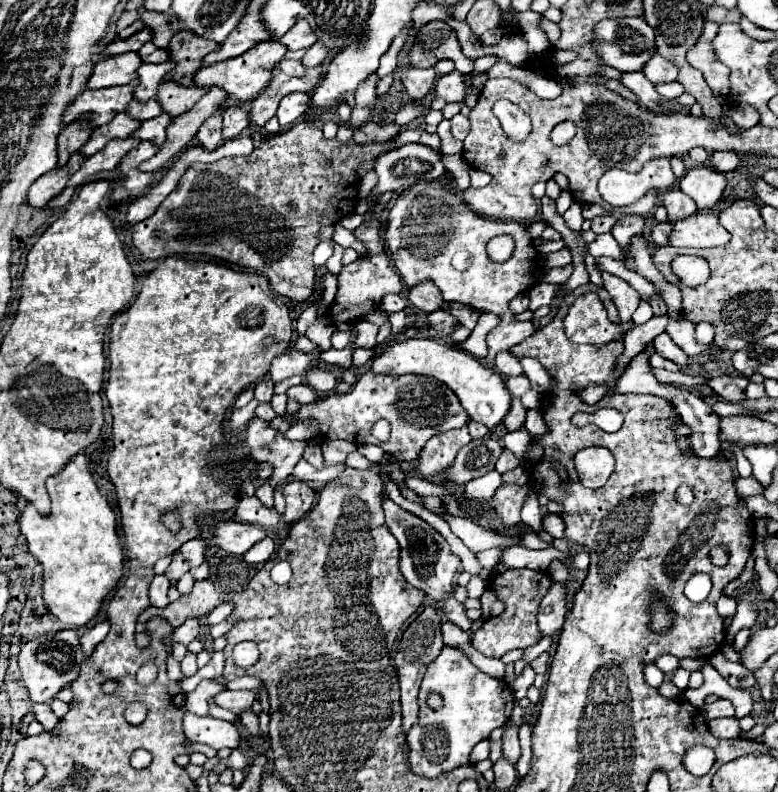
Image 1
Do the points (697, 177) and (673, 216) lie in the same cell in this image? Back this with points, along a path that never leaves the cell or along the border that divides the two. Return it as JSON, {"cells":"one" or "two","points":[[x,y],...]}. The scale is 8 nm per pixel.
{"cells":"two","points":[[676,186],[686,196],[694,200],[697,211]]}

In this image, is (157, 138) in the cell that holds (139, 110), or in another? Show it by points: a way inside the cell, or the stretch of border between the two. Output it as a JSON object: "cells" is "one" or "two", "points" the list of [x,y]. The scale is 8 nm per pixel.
{"cells":"two","points":[[142,121],[150,120],[150,118],[155,118],[156,116],[159,116],[163,111]]}

